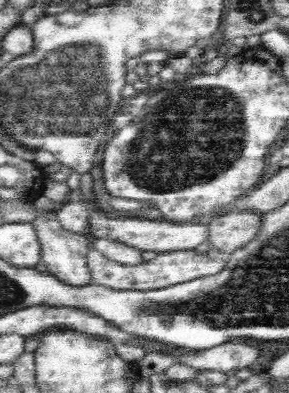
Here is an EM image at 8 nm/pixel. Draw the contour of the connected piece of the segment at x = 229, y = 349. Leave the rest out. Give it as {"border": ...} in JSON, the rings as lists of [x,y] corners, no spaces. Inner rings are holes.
{"border":[[[224,343],[202,352],[180,355],[182,363],[201,371],[212,371],[227,375],[235,370],[249,368],[261,357],[260,349],[246,343]]]}

